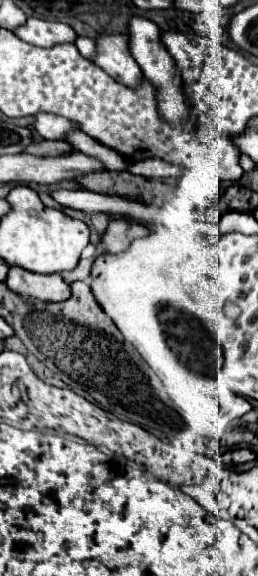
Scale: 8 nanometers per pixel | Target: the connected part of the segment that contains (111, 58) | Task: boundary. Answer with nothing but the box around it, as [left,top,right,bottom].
[92,36,142,86]

